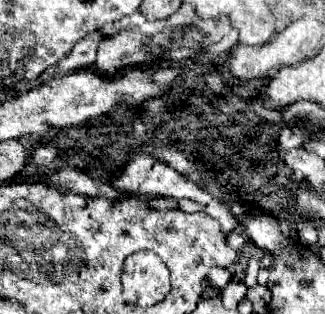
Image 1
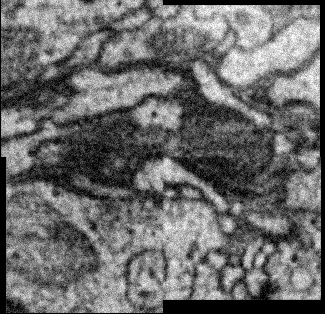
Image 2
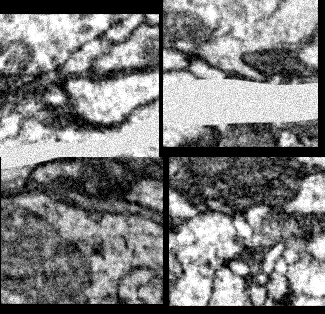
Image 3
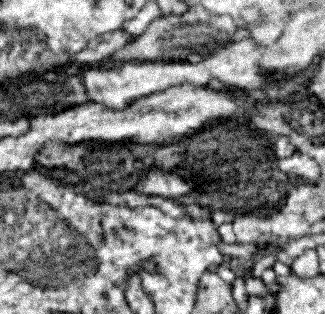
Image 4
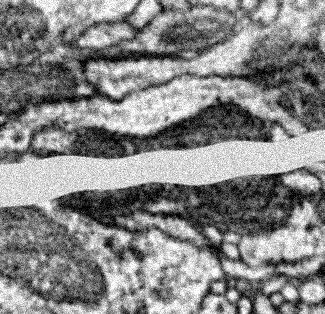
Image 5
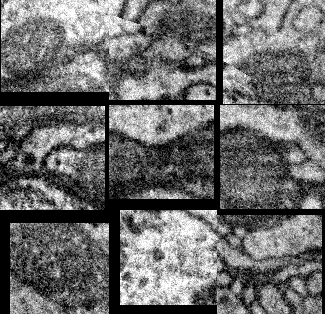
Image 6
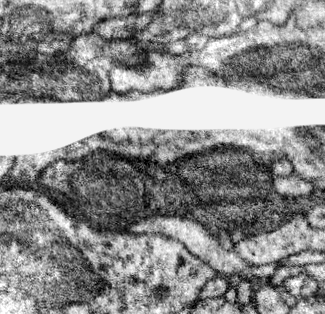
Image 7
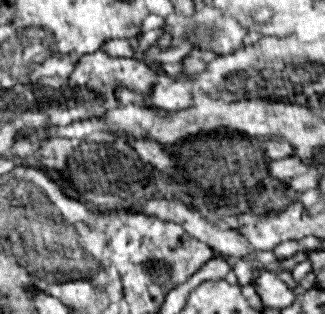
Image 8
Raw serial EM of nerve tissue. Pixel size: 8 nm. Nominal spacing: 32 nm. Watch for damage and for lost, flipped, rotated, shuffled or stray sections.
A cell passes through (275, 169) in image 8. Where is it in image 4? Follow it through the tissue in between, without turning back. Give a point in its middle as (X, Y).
(303, 167)

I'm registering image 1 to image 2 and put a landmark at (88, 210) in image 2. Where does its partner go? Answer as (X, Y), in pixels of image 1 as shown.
(83, 211)

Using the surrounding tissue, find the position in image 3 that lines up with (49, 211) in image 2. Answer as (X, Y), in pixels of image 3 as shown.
(39, 226)

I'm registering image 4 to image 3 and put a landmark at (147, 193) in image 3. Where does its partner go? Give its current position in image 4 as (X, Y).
(152, 180)

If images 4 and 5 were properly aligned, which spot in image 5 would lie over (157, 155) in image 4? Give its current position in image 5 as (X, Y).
(154, 142)

